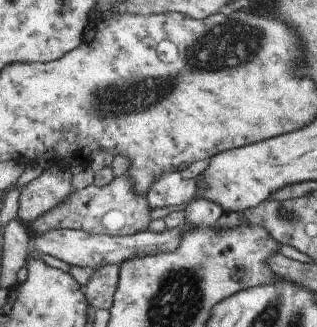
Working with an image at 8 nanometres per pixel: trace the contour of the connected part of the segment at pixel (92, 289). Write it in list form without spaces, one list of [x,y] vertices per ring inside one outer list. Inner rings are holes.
[[[106,265],[94,269],[90,279],[80,286],[82,294],[94,309],[109,309],[113,301],[113,294],[119,277],[118,265]]]

